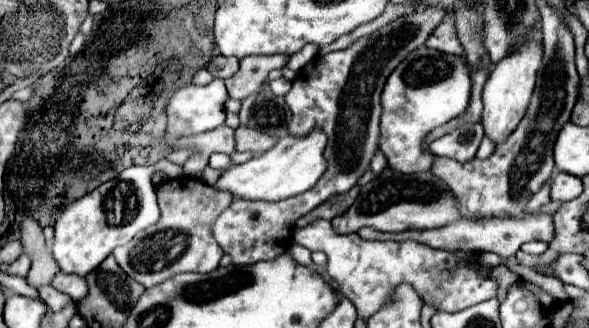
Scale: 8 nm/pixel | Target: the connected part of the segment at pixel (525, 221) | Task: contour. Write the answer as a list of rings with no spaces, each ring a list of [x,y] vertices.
[[[523,217],[523,219],[477,219],[477,221],[471,221],[471,219],[463,219],[463,221],[457,221],[455,225],[447,225],[443,229],[425,229],[425,231],[403,231],[403,233],[383,233],[383,231],[377,231],[377,229],[371,229],[371,227],[363,227],[359,231],[359,235],[363,239],[375,239],[375,241],[407,241],[407,239],[413,239],[413,241],[419,241],[423,245],[429,245],[429,247],[435,247],[435,249],[449,249],[449,251],[457,251],[457,249],[475,249],[475,251],[493,251],[497,253],[499,257],[503,259],[509,259],[513,257],[521,243],[525,241],[531,241],[531,239],[539,239],[539,241],[551,241],[553,237],[553,217]]]

